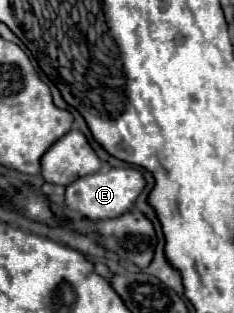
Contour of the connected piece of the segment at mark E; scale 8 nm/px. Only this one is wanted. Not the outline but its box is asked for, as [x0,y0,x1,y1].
[66,168,144,220]

